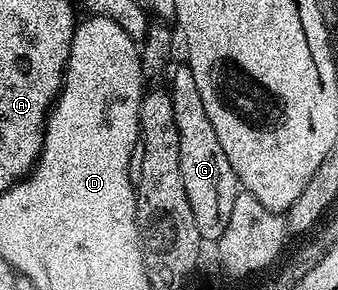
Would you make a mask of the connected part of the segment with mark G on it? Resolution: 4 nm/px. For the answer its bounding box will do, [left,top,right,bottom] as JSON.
[170,66,238,242]

